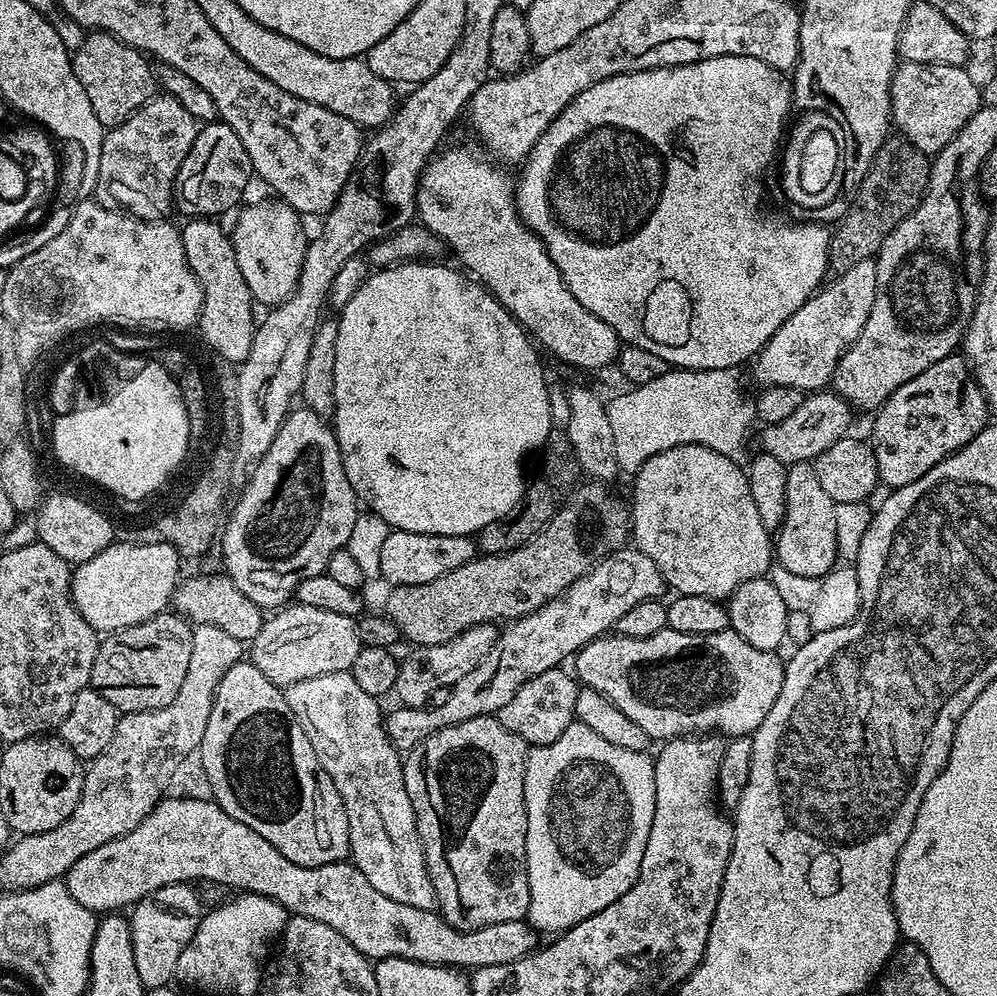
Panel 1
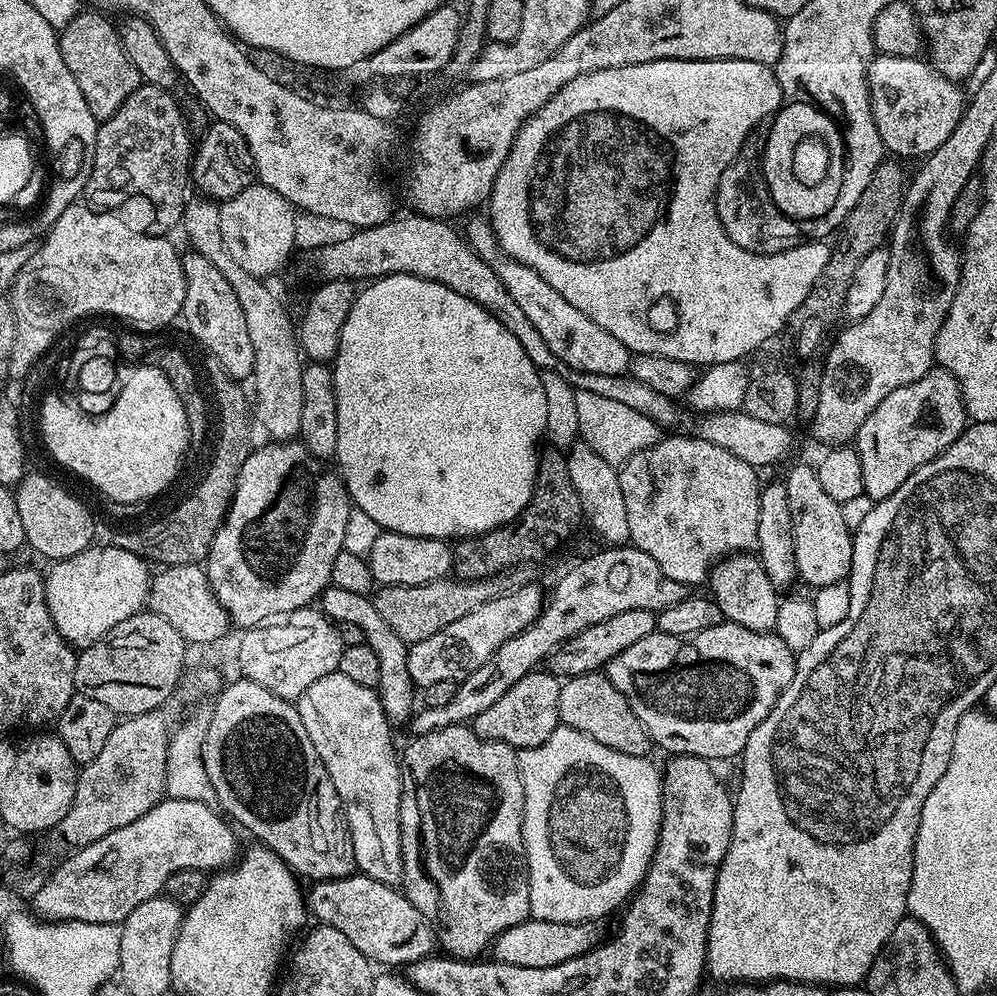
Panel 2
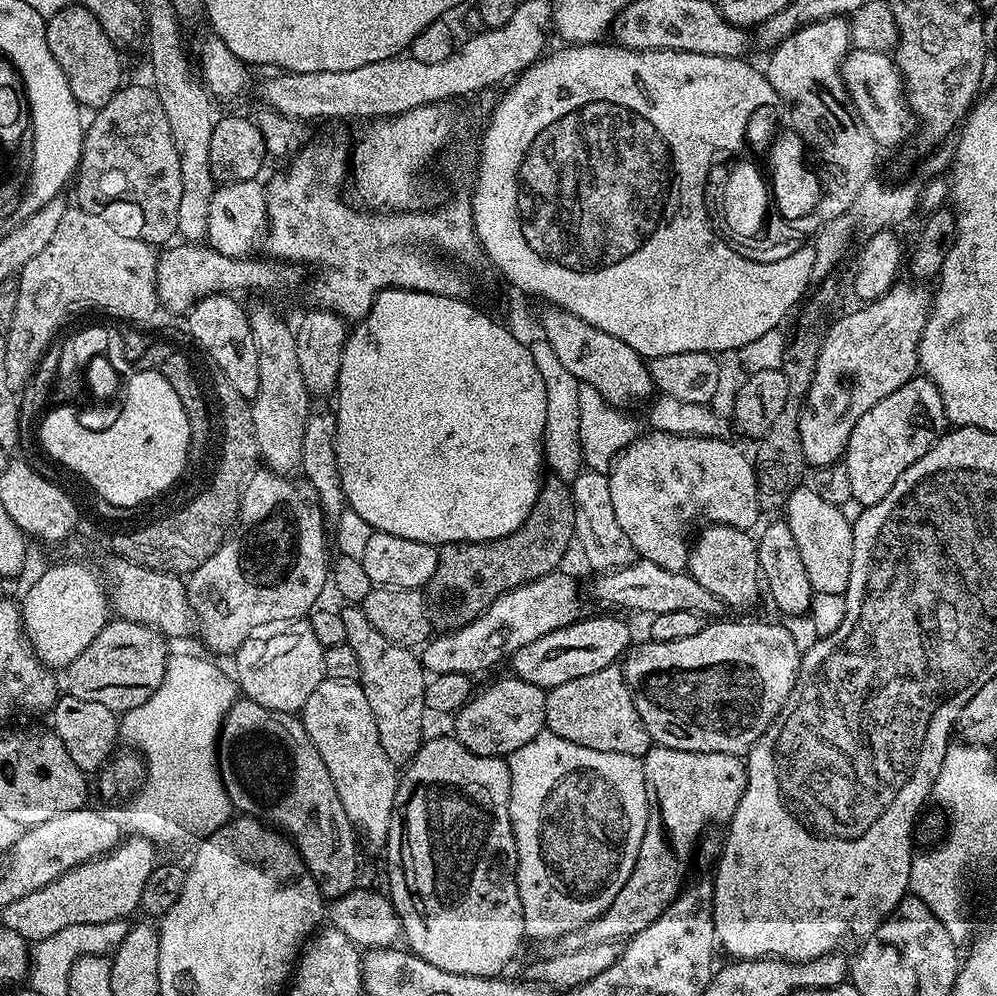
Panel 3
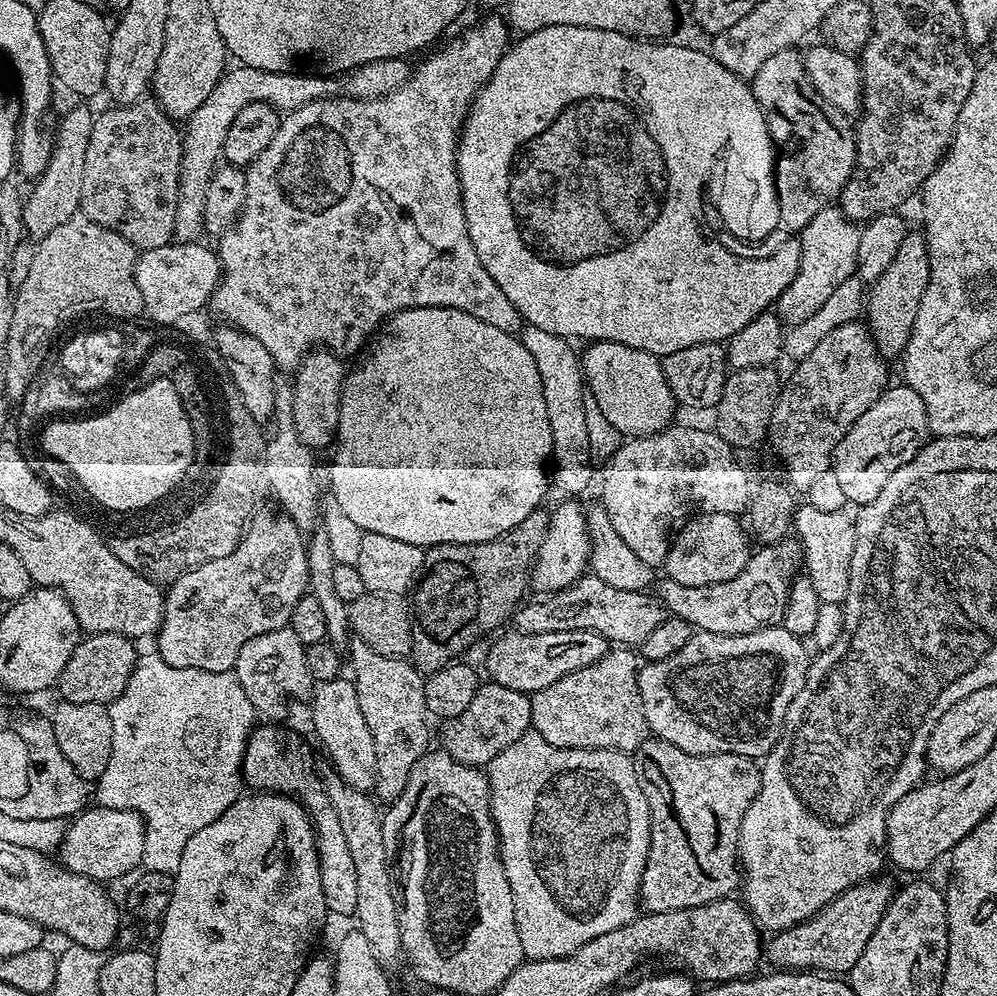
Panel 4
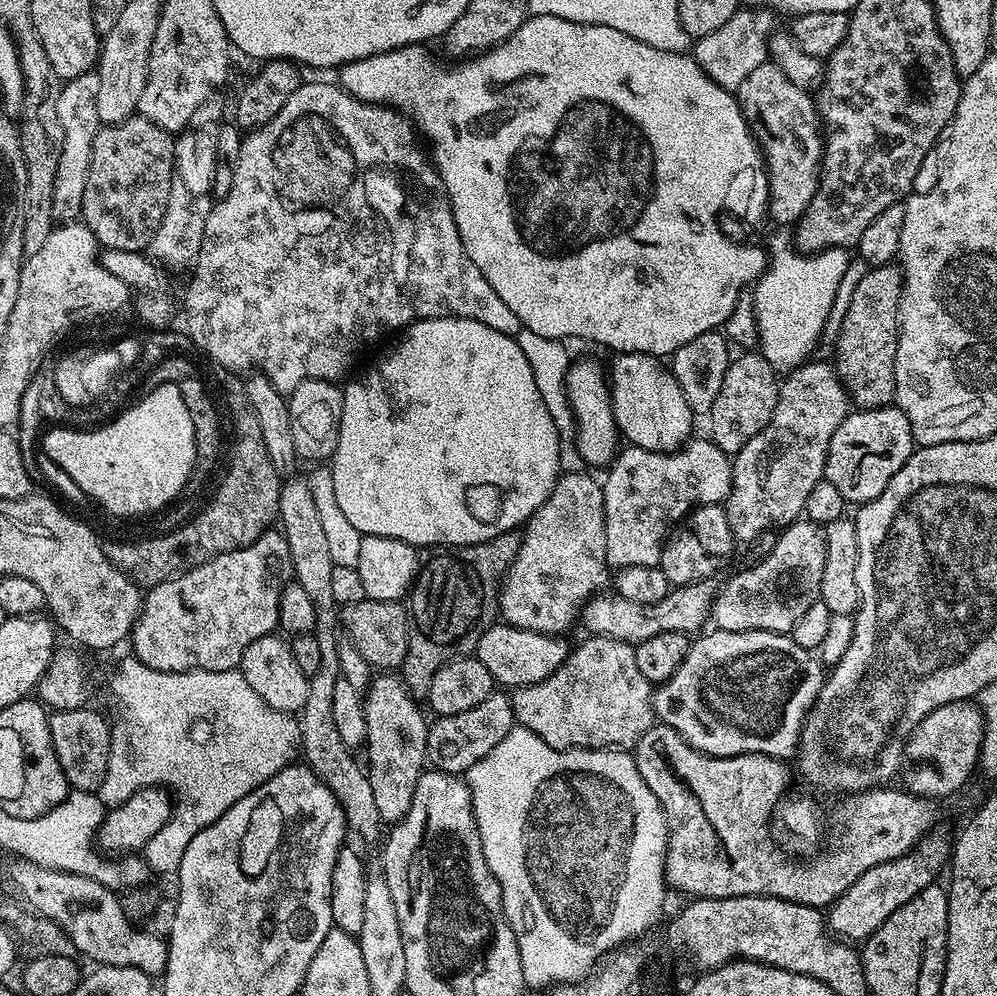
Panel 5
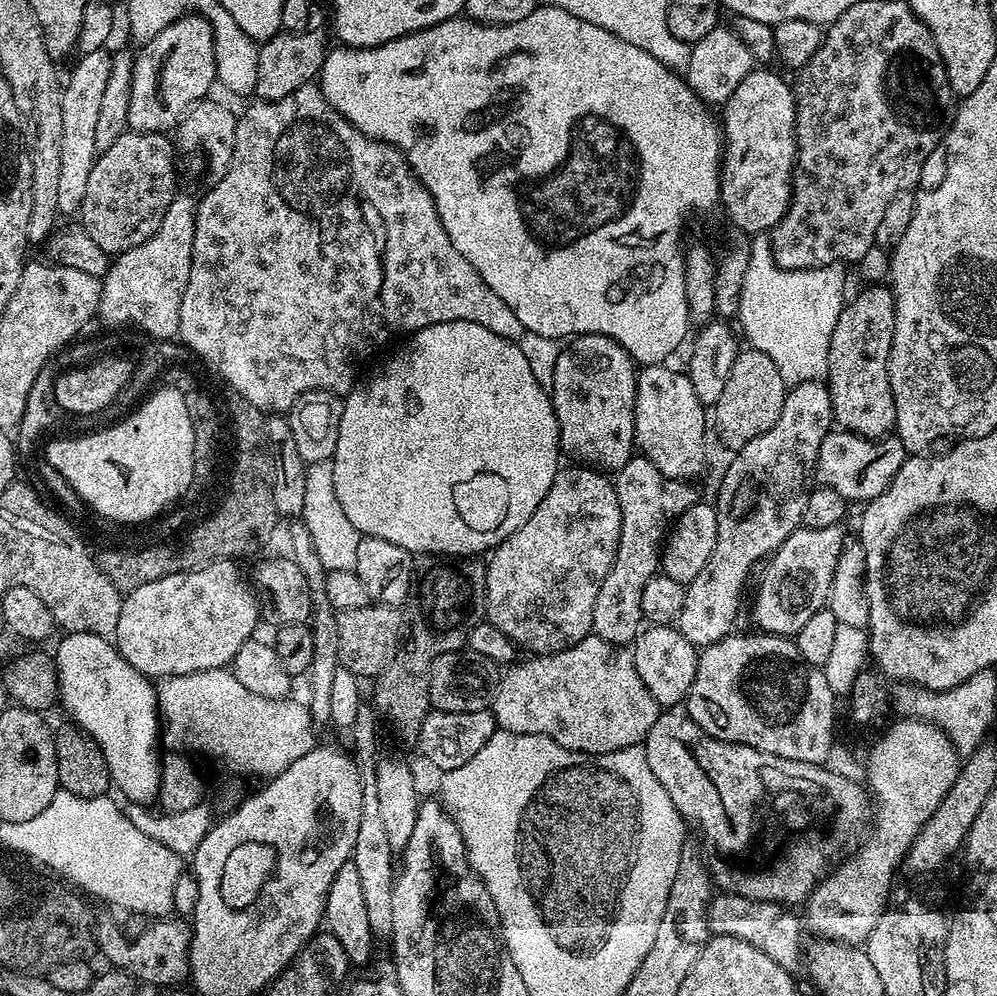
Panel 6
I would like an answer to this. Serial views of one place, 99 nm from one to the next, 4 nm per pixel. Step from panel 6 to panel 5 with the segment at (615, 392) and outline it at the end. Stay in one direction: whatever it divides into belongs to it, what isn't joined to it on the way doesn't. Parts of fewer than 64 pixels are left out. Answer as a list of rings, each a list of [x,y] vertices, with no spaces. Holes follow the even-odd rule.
[[[577,359],[570,365],[566,386],[567,398],[576,420],[575,448],[580,452],[585,465],[607,467],[619,451],[620,435],[613,418],[611,387],[605,369],[603,372],[594,360]]]

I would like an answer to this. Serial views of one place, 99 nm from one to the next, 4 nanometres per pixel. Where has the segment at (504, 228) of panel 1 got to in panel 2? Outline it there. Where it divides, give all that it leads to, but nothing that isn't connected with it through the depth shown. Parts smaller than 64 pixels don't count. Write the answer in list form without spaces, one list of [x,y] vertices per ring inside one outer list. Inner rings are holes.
[[[487,219],[470,221],[466,239],[468,245],[483,260],[494,261],[498,278],[502,278],[506,290],[510,290],[510,298],[514,298],[514,302],[518,302],[518,307],[526,314],[526,318],[534,322],[538,334],[542,334],[546,346],[550,346],[550,350],[558,354],[564,368],[586,370],[590,374],[625,375],[629,371],[629,350],[626,346],[622,346],[622,342],[618,342],[618,338],[614,338],[614,334],[606,334],[606,330],[602,330],[598,322],[590,322],[590,318],[586,318],[582,310],[570,306],[570,302],[566,302],[566,298],[562,298],[562,294],[558,294],[558,290],[554,290],[550,282],[546,282],[546,278],[530,270],[530,266],[511,260],[509,256],[498,255],[496,236],[492,233],[491,223]],[[496,254],[497,260],[494,259]]]

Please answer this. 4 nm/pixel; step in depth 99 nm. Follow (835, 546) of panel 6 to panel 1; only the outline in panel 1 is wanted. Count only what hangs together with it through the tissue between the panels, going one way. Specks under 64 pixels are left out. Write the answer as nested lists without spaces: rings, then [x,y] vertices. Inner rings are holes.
[[[625,546],[602,558],[582,578],[578,578],[561,596],[554,597],[529,616],[511,621],[508,628],[496,637],[496,644],[462,678],[450,688],[450,699],[443,706],[405,708],[396,706],[392,713],[384,716],[384,729],[396,751],[407,754],[418,742],[430,738],[446,726],[466,722],[479,716],[495,716],[530,678],[546,674],[546,670],[561,667],[564,656],[575,657],[597,636],[611,633],[618,618],[627,614],[638,602],[663,597],[666,585],[658,566],[646,558],[635,546]]]

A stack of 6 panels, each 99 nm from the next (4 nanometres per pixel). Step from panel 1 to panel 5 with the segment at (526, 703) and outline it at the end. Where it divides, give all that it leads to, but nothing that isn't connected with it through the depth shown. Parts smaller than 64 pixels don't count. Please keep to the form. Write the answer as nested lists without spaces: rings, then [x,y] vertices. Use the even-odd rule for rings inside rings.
[[[493,694],[486,702],[478,702],[472,710],[462,714],[439,716],[430,725],[427,736],[429,763],[437,770],[452,775],[467,773],[474,762],[486,758],[516,724],[511,695]]]

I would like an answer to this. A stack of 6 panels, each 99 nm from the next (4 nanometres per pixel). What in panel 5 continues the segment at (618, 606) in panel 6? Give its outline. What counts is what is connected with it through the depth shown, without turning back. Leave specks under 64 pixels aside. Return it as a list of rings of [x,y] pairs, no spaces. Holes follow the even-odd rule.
[[[689,439],[683,448],[677,448],[674,452],[651,452],[645,448],[624,446],[616,453],[615,459],[608,464],[606,468],[608,477],[603,477],[602,487],[604,489],[604,517],[606,518],[606,554],[608,555],[608,563],[613,569],[619,570],[630,566],[657,567],[660,562],[660,551],[664,549],[665,539],[673,526],[679,524],[693,508],[698,508],[701,504],[723,504],[728,499],[732,489],[732,460],[729,453],[723,452],[717,444],[712,443],[711,439],[696,439]]]

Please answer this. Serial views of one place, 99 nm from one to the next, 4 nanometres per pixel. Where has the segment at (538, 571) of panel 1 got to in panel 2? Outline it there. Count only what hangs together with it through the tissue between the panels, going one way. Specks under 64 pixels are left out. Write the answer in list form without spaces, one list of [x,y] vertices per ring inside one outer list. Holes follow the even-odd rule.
[[[445,578],[426,582],[418,586],[384,586],[375,593],[374,599],[378,614],[386,621],[386,626],[398,634],[407,645],[422,642],[422,638],[430,638],[430,634],[438,634],[442,626],[450,626],[457,618],[470,614],[470,610],[478,610],[482,602],[497,595],[491,579],[462,580],[459,578]]]

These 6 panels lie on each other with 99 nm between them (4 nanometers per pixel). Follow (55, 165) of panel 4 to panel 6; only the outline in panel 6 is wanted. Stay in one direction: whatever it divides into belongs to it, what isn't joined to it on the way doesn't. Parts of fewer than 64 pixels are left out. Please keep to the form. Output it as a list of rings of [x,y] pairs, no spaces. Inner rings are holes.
[[[104,48],[83,53],[79,57],[81,60],[73,66],[68,80],[66,76],[66,83],[60,93],[60,101],[62,102],[62,162],[59,163],[58,181],[58,213],[60,214],[66,214],[66,212],[79,213],[82,198],[86,198],[86,182],[90,182],[90,170],[94,166],[98,155],[96,143],[94,142],[98,110],[102,103],[102,93],[106,90],[106,78],[110,78],[112,57],[113,53]]]

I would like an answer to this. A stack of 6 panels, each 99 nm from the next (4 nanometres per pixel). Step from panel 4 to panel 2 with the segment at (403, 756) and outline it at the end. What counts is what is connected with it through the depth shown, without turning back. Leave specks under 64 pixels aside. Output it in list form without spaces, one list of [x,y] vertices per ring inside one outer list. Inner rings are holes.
[[[329,586],[320,593],[318,608],[325,616],[345,624],[353,624],[362,630],[364,643],[370,646],[370,650],[374,650],[374,658],[378,658],[378,678],[380,679],[378,695],[382,710],[388,715],[393,725],[407,725],[414,715],[414,707],[412,708],[414,685],[410,678],[410,670],[406,670],[408,645],[402,638],[398,638],[398,634],[394,634],[394,630],[390,630],[390,626],[386,626],[382,614],[378,614],[375,599],[371,595],[363,596]]]

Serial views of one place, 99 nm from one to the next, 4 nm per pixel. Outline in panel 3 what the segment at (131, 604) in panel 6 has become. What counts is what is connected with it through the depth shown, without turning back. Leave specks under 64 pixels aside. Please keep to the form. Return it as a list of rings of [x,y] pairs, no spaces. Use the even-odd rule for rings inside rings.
[[[271,470],[253,472],[240,500],[238,527],[217,552],[210,554],[210,558],[206,558],[206,562],[202,562],[202,566],[198,566],[187,577],[186,587],[192,614],[205,646],[212,652],[235,654],[242,642],[261,630],[303,621],[321,603],[324,584],[326,588],[330,580],[330,536],[324,533],[326,521],[314,486],[305,478],[292,479],[296,478]]]

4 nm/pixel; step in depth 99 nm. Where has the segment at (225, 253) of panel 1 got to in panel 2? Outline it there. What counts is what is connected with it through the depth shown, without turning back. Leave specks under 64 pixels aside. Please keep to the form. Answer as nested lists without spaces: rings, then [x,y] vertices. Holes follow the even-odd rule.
[[[188,250],[183,253],[182,263],[186,282],[186,298],[188,322],[196,335],[200,336],[206,344],[210,354],[218,358],[221,366],[237,382],[249,379],[254,370],[254,345],[250,342],[250,333],[246,330],[246,314],[242,314],[242,306],[238,306],[238,297],[222,278],[222,273],[209,259],[202,254]]]

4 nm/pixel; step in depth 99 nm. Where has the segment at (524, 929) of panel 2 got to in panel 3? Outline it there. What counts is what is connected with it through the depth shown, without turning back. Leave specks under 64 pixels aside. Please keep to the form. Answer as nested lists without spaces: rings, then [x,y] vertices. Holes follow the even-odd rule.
[[[656,744],[642,757],[642,763],[644,774],[652,774],[652,780],[656,782],[668,830],[662,838],[658,832],[646,830],[638,858],[634,862],[634,870],[630,878],[626,878],[626,886],[618,890],[618,898],[614,898],[614,902],[601,916],[561,936],[558,941],[561,952],[582,950],[607,940],[624,942],[657,920],[685,887],[689,879],[688,863],[692,860],[692,851],[704,827],[707,824],[724,826],[731,821],[748,781],[745,761],[731,752],[687,752]]]

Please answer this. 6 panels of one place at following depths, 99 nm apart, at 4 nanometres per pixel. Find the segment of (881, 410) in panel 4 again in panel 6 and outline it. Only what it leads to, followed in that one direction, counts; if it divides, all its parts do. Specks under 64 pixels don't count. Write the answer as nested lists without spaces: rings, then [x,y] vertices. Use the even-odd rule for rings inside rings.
[[[833,430],[820,444],[814,480],[817,485],[838,490],[847,501],[867,502],[890,486],[905,459],[904,447],[895,434],[889,434],[883,440],[867,440],[853,432]]]

